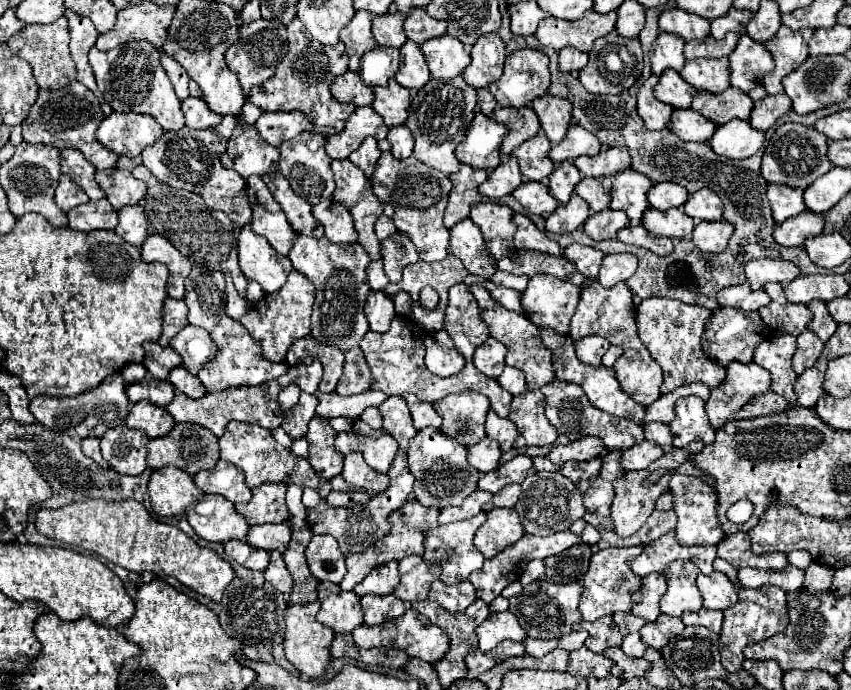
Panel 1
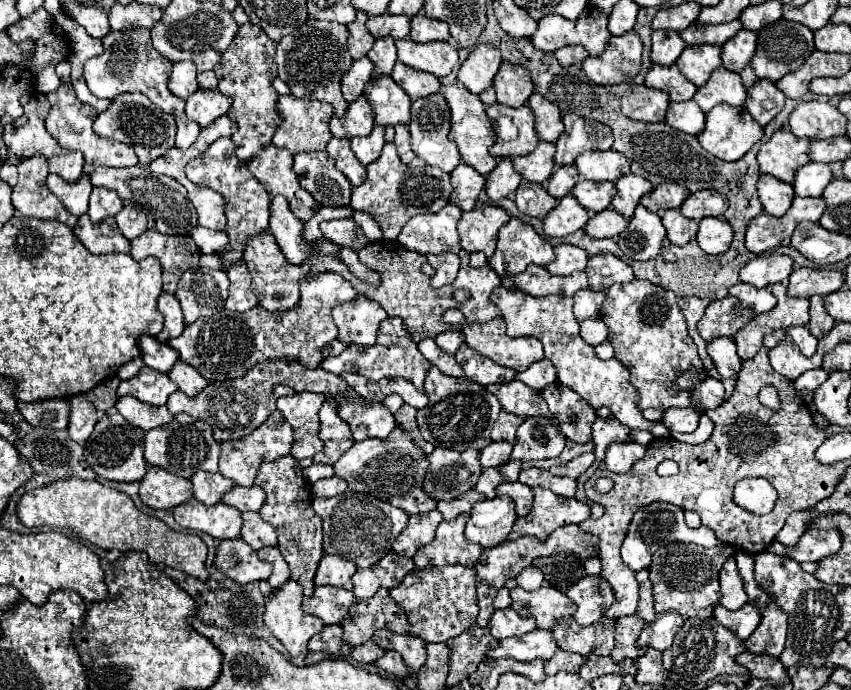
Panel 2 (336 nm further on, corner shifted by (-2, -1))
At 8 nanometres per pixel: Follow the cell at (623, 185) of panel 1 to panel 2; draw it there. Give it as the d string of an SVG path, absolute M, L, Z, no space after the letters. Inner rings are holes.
M628 173L616 181L616 189L618 189L618 193L612 197L614 209L620 211L626 219L632 219L640 197L650 193L652 185L644 177Z

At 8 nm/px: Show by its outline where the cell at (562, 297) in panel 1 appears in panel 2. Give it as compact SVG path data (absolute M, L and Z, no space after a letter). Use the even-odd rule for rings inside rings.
M498 287L492 293L492 299L498 299L498 307L502 309L502 319L506 323L506 335L508 337L538 337L544 345L546 357L554 363L558 381L576 391L590 407L600 409L608 407L612 415L622 423L628 425L630 429L646 429L652 431L654 437L668 437L670 431L668 427L660 423L646 421L636 407L638 393L630 385L630 373L628 369L618 361L618 359L596 359L594 347L588 345L580 337L578 321L572 313L572 299L570 297L558 297L558 295L548 295L548 297L532 297L522 291L510 293L504 287Z

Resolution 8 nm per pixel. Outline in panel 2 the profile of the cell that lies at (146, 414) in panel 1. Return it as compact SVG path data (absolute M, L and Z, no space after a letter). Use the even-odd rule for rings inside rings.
M122 397L116 401L116 411L134 427L140 427L144 431L162 427L170 423L174 417L172 413L162 405L162 407L152 407L148 403L140 403L138 399L132 397Z

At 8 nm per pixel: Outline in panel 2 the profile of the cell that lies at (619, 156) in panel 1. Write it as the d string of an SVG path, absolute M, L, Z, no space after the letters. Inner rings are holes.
M586 151L578 155L576 169L584 179L590 181L616 181L630 173L628 159L618 151Z

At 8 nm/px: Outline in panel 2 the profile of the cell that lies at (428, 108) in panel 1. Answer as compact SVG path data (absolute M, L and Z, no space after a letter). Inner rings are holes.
M434 93L430 97L416 99L412 103L412 115L410 115L408 129L412 133L412 151L422 161L426 161L428 165L440 167L444 173L452 173L452 169L456 169L456 165L460 163L460 153L458 153L456 143L452 143L448 139L450 111L448 111L448 103L446 103L446 99L444 99L442 93Z

